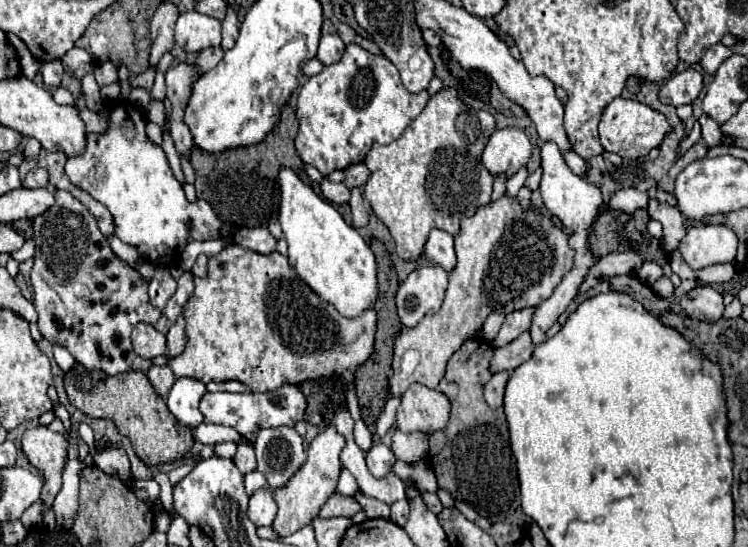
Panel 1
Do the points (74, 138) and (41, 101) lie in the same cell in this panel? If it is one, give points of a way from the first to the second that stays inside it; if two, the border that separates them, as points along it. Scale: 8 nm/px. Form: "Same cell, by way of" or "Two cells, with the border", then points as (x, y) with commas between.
Same cell, by way of (72, 136)

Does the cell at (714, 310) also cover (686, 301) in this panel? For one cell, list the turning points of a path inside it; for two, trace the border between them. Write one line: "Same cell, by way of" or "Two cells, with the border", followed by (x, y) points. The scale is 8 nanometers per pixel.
Same cell, by way of (700, 305)

